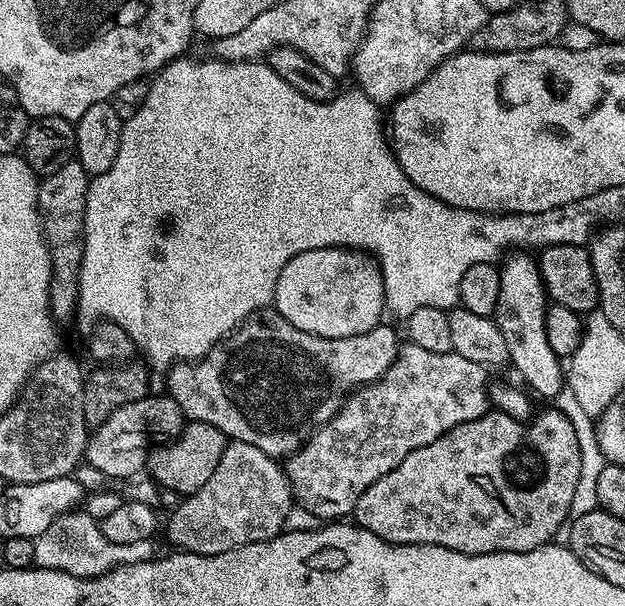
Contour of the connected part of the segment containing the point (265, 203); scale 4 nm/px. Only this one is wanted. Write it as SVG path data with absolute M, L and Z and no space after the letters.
M181 57L175 59L173 63L169 63L163 71L159 72L151 80L148 92L146 93L146 101L142 101L142 109L138 109L138 113L134 113L134 117L123 120L124 128L122 129L122 137L118 145L118 157L114 157L114 165L110 165L110 169L106 169L106 173L91 176L88 184L88 200L86 201L86 213L84 214L84 260L80 262L80 301L79 310L84 311L84 315L91 321L107 321L114 325L122 325L126 329L126 333L132 337L132 342L138 345L139 354L146 360L149 368L157 367L161 373L167 372L176 366L177 363L187 363L204 358L210 353L212 347L227 339L241 323L253 318L264 306L269 306L274 297L274 289L278 285L278 277L282 273L282 269L286 269L286 261L290 261L290 257L298 257L298 253L306 253L310 249L326 249L327 247L350 247L354 251L371 252L378 260L378 266L384 274L384 301L389 312L393 311L396 315L407 317L414 313L414 309L422 309L423 307L443 307L451 309L460 302L460 286L462 285L462 277L466 274L466 269L470 269L470 265L478 265L479 263L496 263L501 257L507 256L513 249L532 249L528 247L536 247L535 249L543 249L552 247L557 241L562 241L571 247L585 246L580 240L580 231L582 231L582 221L580 221L580 209L576 207L576 211L563 211L561 207L554 209L546 209L541 215L536 213L522 213L521 215L485 215L478 211L467 211L461 207L451 207L446 205L440 199L436 199L429 191L418 189L418 185L414 185L414 181L410 181L410 177L406 177L406 173L402 169L402 165L398 165L395 153L392 152L389 136L386 134L386 123L380 120L381 108L376 104L368 94L359 89L353 91L341 90L336 98L329 99L328 102L314 101L310 97L306 97L294 89L294 85L290 85L278 75L274 73L274 69L269 67L267 62L253 61L250 63L227 63L224 59L209 57L209 59L188 59L189 57Z

